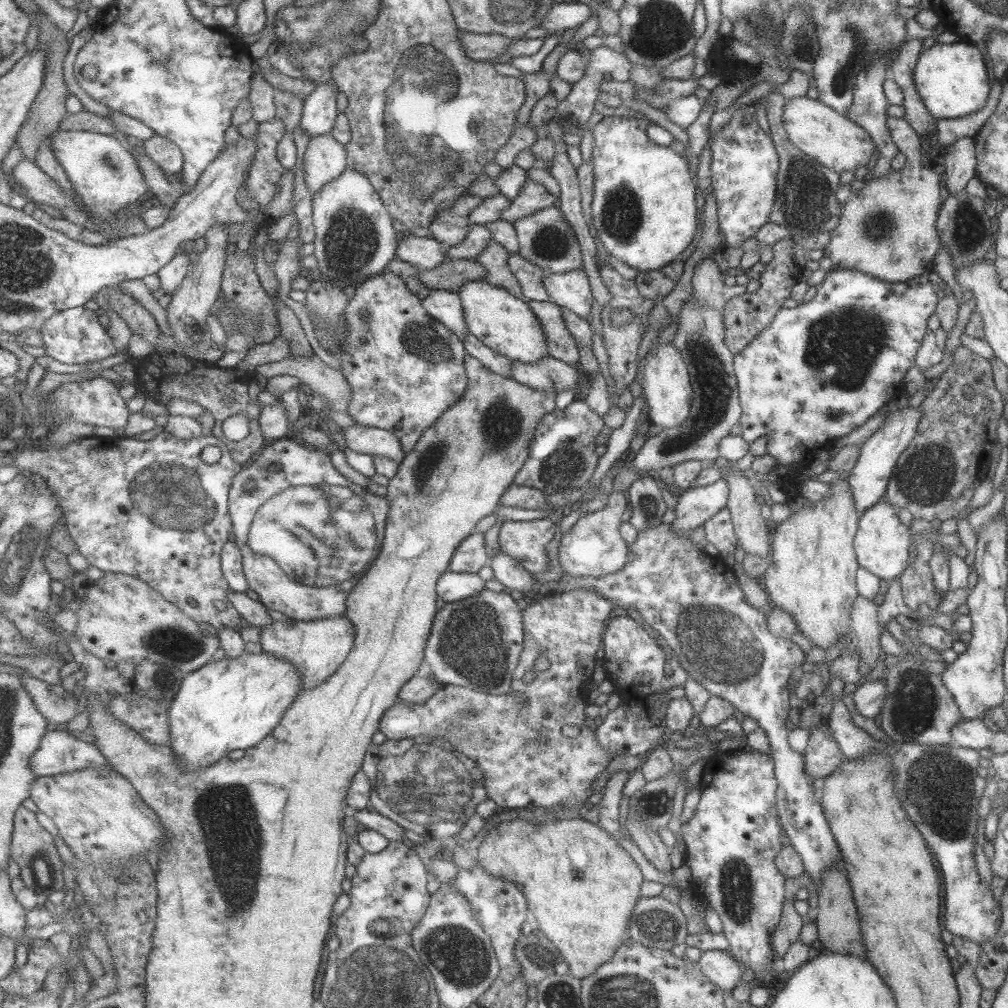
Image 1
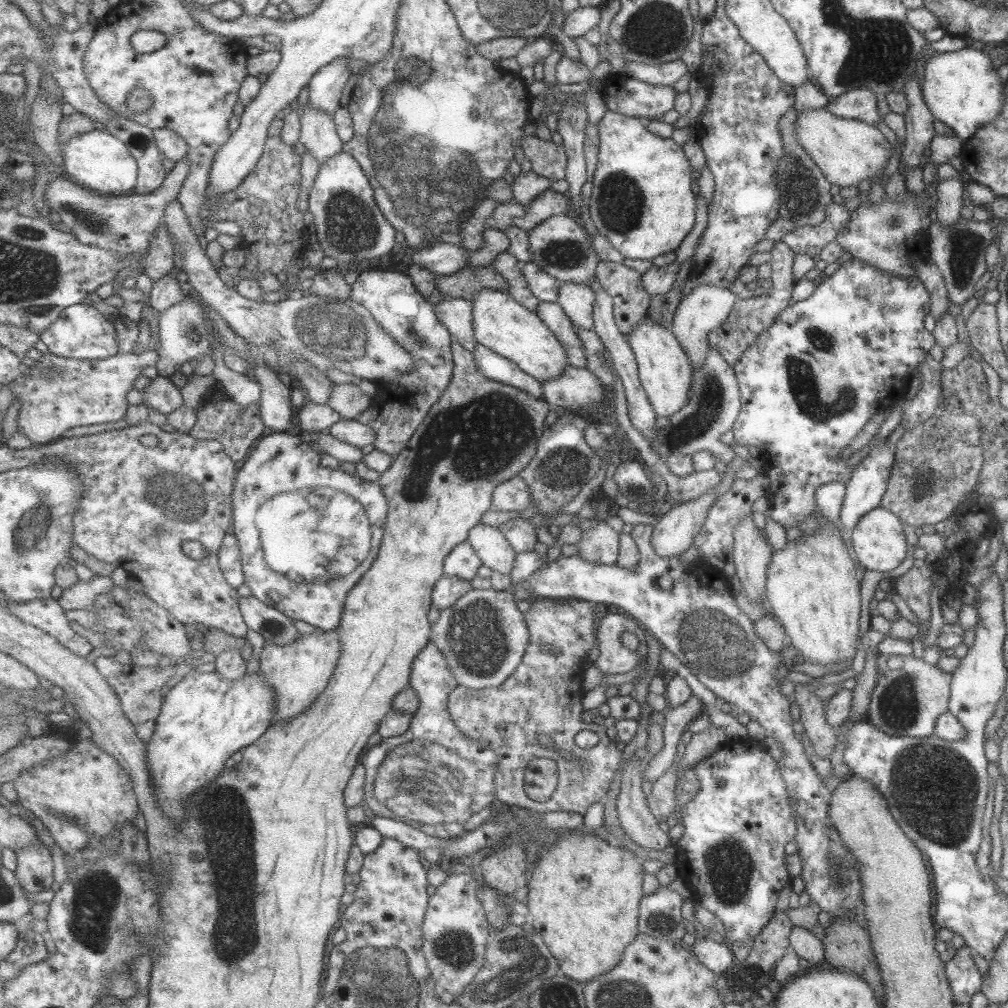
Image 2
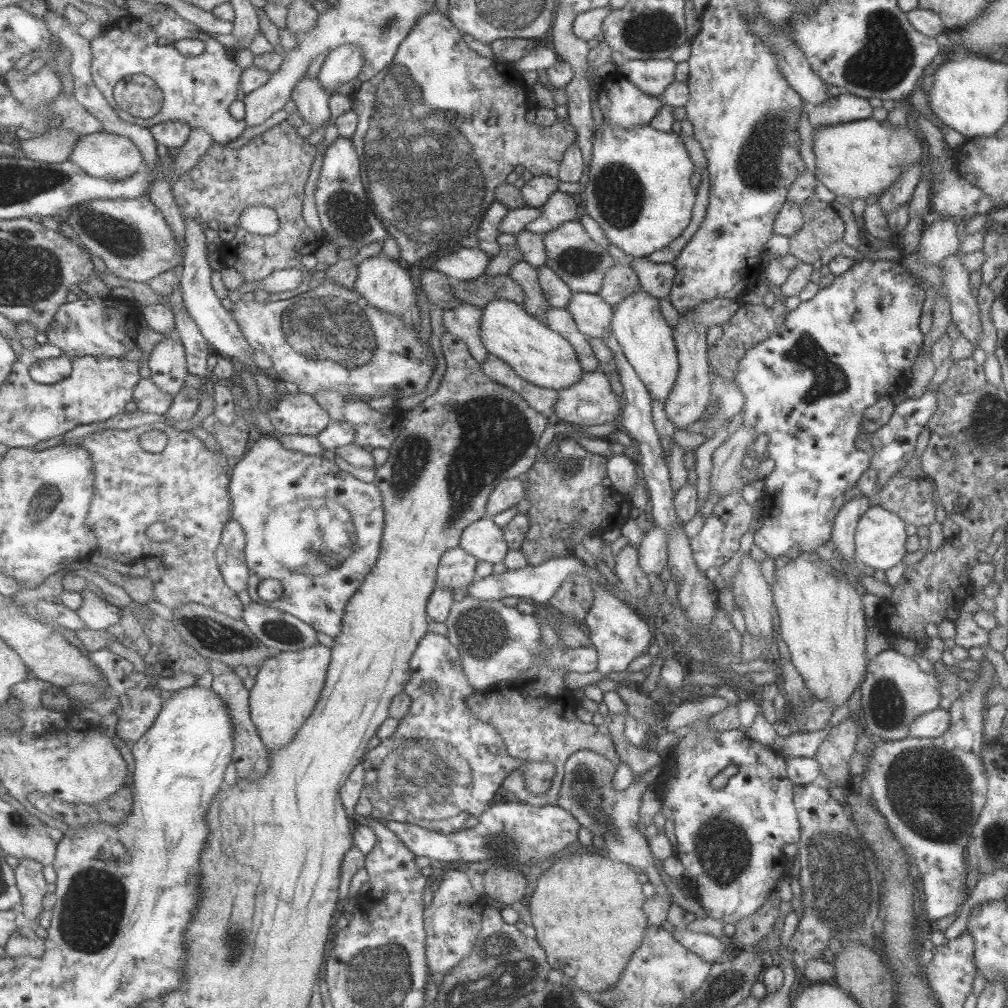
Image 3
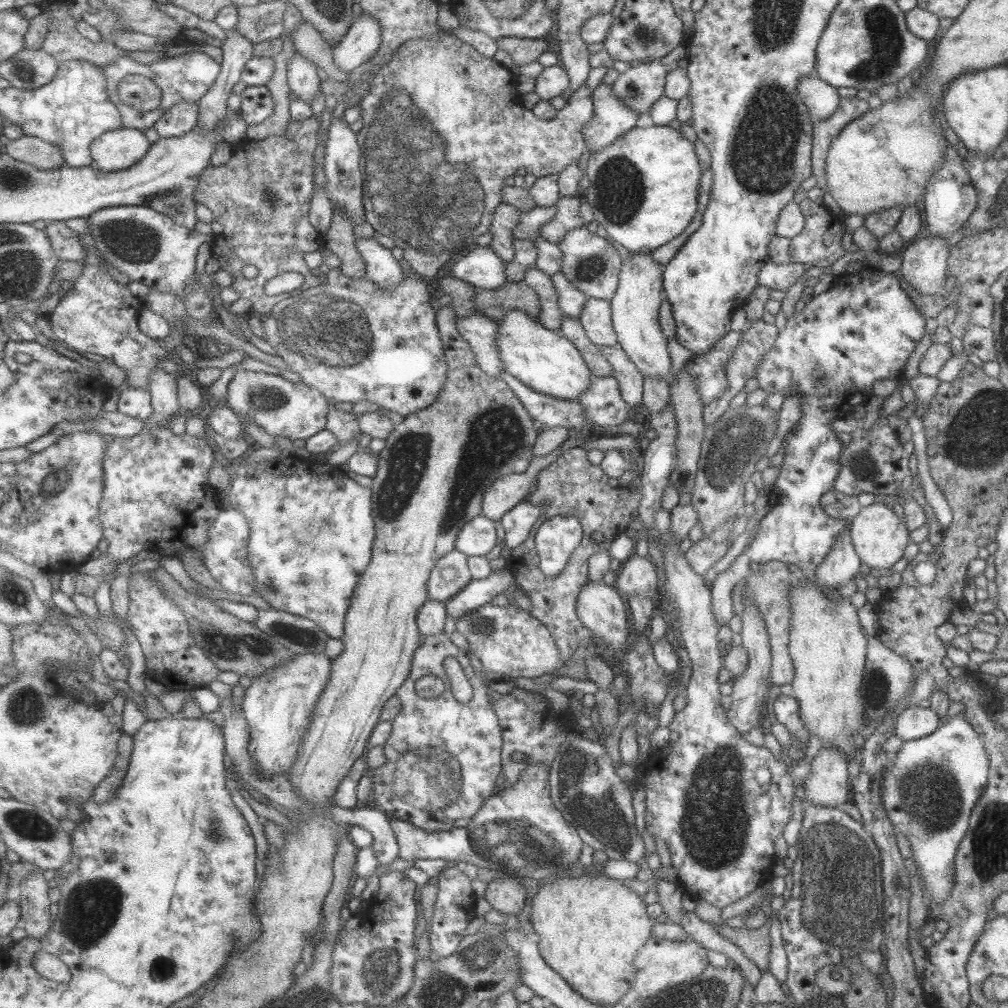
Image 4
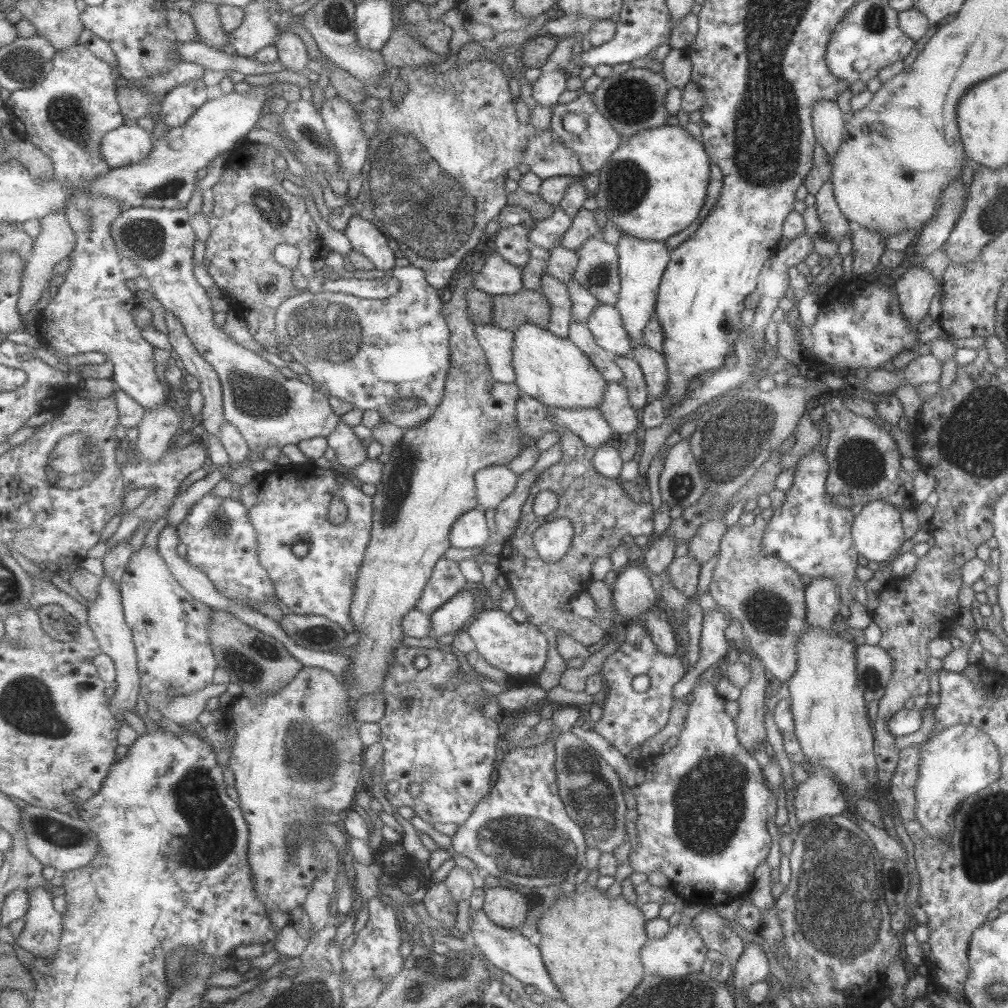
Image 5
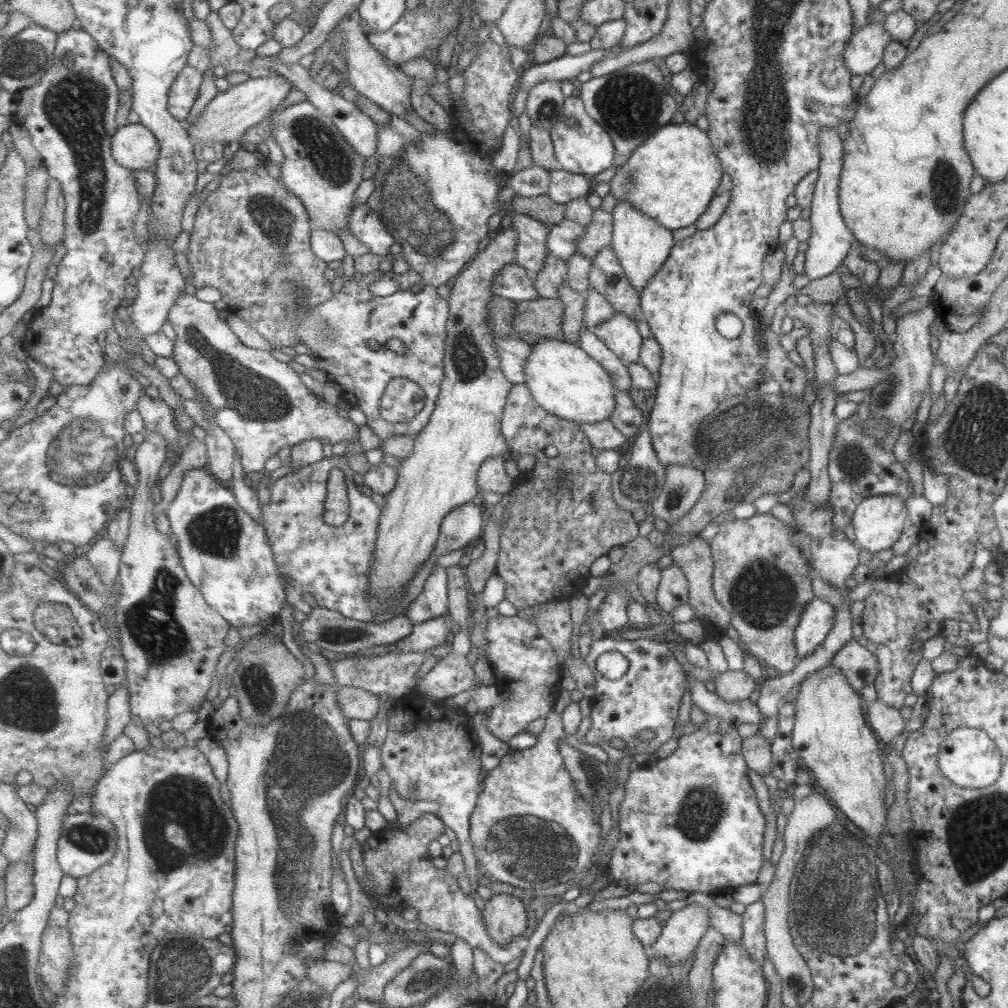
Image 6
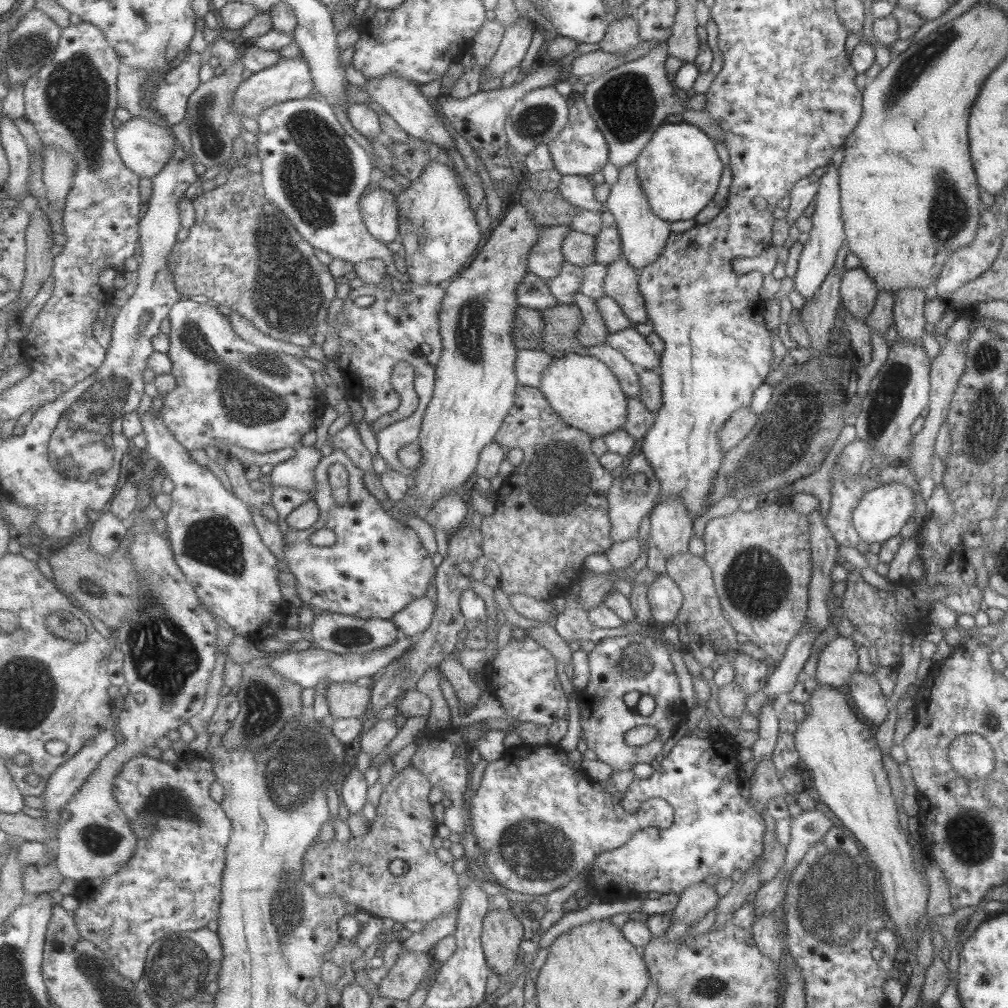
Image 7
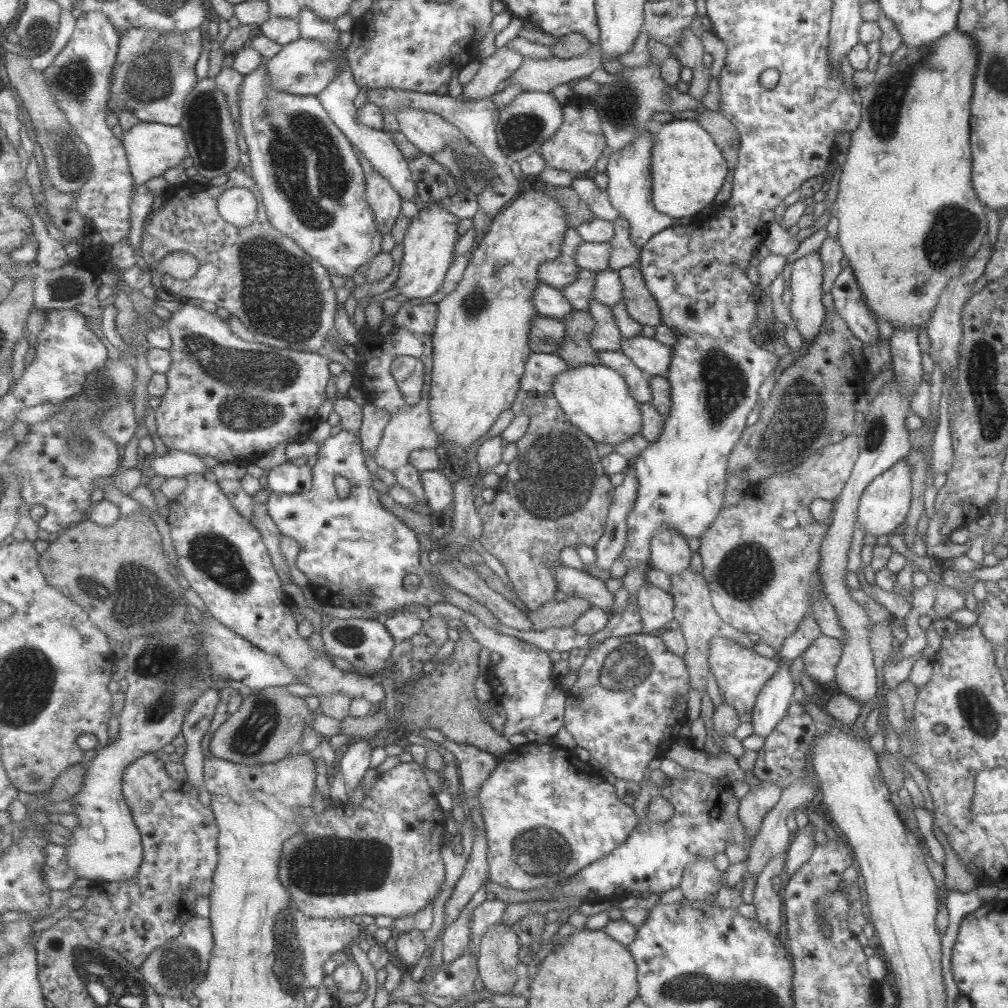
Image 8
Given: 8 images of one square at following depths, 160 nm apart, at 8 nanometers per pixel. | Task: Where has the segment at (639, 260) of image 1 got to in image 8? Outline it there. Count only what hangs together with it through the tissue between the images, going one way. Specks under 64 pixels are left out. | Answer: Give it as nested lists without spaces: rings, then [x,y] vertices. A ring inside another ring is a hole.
[[[672,119],[652,134],[650,174],[652,176],[652,204],[665,216],[675,220],[693,217],[714,202],[723,186],[725,159],[711,135],[695,119]]]

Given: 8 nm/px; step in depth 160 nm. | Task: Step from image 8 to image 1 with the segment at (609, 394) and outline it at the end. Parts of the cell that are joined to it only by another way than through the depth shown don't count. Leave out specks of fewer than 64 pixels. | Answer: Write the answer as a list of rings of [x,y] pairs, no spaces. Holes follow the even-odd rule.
[[[468,281],[459,294],[470,333],[476,335],[486,346],[511,360],[525,364],[537,364],[546,356],[550,356],[543,323],[528,301],[521,300],[507,289],[487,281]]]

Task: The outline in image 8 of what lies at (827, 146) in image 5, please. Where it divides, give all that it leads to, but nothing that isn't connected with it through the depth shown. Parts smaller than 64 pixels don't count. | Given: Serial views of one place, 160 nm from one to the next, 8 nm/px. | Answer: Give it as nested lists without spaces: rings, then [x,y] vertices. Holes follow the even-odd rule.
[[[818,250],[792,262],[789,280],[792,299],[787,308],[795,329],[806,343],[817,337],[826,313],[821,303],[822,272]]]

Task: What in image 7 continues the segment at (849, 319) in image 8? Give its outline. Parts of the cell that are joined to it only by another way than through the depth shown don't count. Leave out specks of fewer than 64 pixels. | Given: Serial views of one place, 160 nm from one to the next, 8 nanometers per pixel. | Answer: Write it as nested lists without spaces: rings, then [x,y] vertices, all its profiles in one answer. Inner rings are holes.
[[[853,267],[841,274],[838,295],[841,306],[858,321],[865,320],[878,295],[877,285],[860,267]]]

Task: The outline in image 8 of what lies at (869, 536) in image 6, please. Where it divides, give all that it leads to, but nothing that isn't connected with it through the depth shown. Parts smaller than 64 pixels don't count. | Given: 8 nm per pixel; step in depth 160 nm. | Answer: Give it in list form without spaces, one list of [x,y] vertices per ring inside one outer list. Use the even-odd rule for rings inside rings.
[[[902,456],[895,461],[887,470],[879,474],[861,493],[858,500],[857,520],[862,524],[860,527],[865,533],[874,536],[882,534],[889,536],[894,528],[897,528],[906,517],[911,500],[911,468],[908,458]]]

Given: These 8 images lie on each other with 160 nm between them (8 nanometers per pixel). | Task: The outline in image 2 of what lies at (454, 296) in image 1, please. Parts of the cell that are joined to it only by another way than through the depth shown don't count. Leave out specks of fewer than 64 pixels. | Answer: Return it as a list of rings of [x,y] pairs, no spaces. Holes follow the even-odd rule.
[[[448,296],[445,302],[436,305],[437,316],[465,349],[477,350],[474,330],[474,300]]]

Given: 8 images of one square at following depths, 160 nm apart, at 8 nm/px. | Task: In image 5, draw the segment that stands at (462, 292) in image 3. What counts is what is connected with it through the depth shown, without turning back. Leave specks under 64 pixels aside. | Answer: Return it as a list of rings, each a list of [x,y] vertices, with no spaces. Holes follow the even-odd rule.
[[[523,289],[517,294],[494,296],[494,324],[504,330],[517,333],[523,324],[530,322],[543,329],[549,329],[552,319],[551,301],[541,291]]]

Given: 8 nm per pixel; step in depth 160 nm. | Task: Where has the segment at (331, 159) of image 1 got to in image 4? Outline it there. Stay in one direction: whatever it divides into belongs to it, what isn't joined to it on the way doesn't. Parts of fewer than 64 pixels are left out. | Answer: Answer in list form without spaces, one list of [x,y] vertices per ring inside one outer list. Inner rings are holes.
[[[295,51],[288,60],[288,82],[294,94],[308,103],[321,93],[321,78],[317,74],[318,66],[303,53]]]

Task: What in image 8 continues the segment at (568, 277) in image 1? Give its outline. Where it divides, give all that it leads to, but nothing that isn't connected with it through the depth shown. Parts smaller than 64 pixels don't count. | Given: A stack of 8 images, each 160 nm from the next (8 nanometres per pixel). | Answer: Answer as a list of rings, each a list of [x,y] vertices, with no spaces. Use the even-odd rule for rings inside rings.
[[[640,335],[623,339],[620,351],[641,370],[647,380],[653,376],[665,376],[672,357],[671,347]]]

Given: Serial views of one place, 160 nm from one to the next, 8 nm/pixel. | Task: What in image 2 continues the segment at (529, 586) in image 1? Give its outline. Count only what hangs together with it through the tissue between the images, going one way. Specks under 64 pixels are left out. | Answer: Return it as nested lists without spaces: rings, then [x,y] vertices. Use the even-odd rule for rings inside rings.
[[[481,522],[472,528],[468,541],[485,566],[502,574],[509,574],[514,569],[518,552],[511,546],[500,527]]]

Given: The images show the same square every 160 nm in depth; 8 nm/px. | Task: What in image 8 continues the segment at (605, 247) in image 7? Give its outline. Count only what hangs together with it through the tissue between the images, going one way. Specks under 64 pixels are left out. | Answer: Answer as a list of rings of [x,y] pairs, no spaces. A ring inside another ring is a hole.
[[[617,218],[612,222],[613,237],[609,244],[609,267],[619,271],[639,261],[639,251],[629,242],[629,224],[623,218]]]

